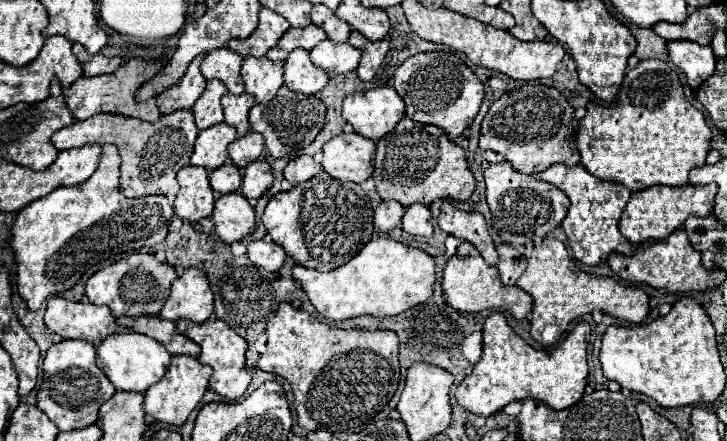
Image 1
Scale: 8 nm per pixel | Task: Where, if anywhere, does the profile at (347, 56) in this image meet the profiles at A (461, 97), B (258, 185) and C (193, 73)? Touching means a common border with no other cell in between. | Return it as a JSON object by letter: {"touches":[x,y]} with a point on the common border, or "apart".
{"A":"apart","B":"apart","C":"apart"}

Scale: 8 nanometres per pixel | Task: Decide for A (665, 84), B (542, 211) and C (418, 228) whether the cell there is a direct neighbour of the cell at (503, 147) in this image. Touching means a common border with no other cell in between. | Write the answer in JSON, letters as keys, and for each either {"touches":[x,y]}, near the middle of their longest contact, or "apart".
{"A":{"touches":[575,142]},"B":{"touches":[519,171]},"C":"apart"}

